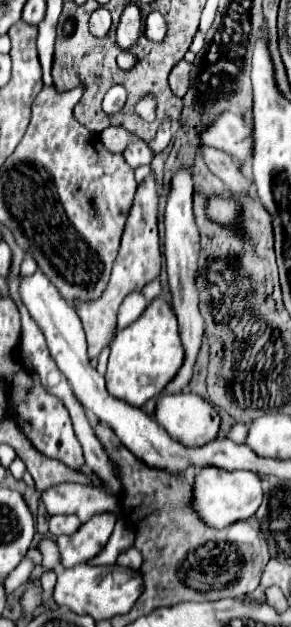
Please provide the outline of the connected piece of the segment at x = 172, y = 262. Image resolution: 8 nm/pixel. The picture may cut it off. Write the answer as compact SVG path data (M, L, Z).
M178 171L172 179L172 191L166 203L166 239L164 239L164 247L166 247L166 265L168 265L168 281L170 281L170 291L172 291L172 307L178 315L178 323L180 323L180 335L182 335L182 343L186 349L186 359L184 365L180 367L178 375L174 377L174 381L166 387L166 393L174 393L174 391L182 391L184 385L188 385L190 377L192 377L192 367L194 367L194 359L198 355L200 343L202 343L202 333L204 333L204 319L200 315L198 309L198 289L196 289L196 277L198 277L198 255L200 255L200 231L196 227L194 221L194 211L192 211L192 195L194 195L194 183L188 171Z

